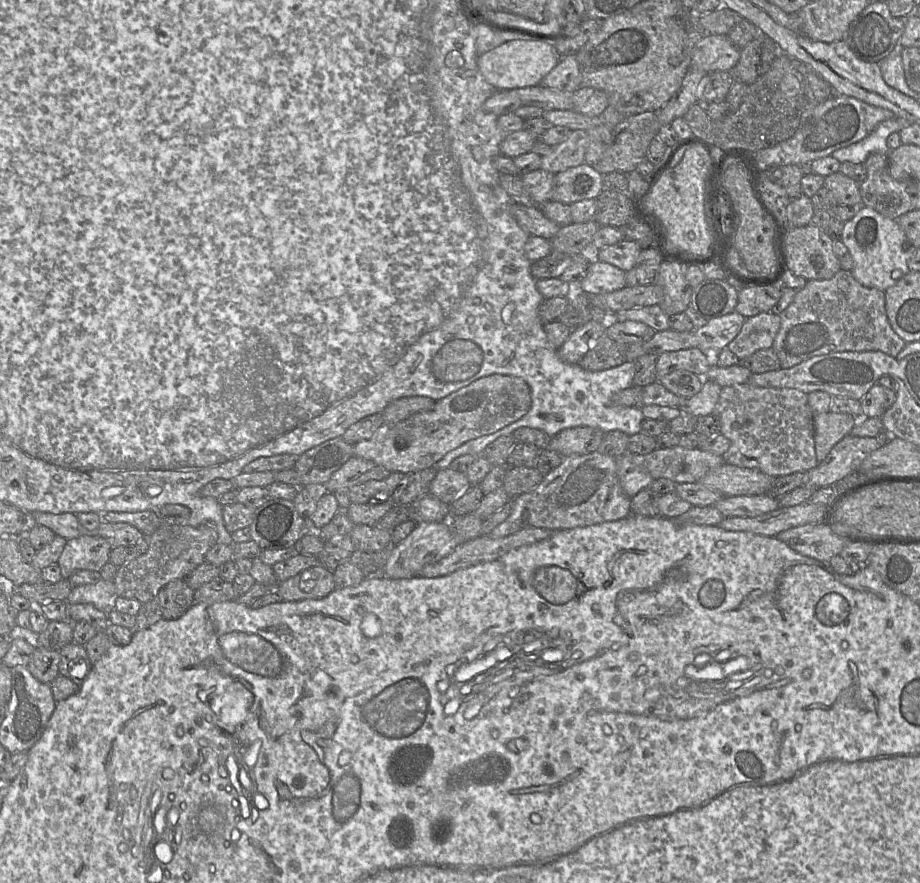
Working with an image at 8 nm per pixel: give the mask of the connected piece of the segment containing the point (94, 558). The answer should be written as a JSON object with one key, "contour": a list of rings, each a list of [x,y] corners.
{"contour":[[[85,533],[67,540],[57,562],[62,577],[67,579],[78,570],[100,572],[109,562],[111,550],[108,541],[96,533]]]}

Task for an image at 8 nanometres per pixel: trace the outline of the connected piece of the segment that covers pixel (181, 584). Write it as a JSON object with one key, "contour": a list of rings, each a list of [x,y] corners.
{"contour":[[[176,579],[166,584],[157,595],[162,618],[175,620],[182,617],[194,605],[194,590],[185,580]]]}

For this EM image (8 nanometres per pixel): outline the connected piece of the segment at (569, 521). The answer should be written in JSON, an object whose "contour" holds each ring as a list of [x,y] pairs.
{"contour":[[[598,451],[566,457],[533,491],[511,500],[510,515],[488,536],[506,537],[524,528],[574,529],[620,520],[631,514],[631,498],[620,486],[616,459]]]}

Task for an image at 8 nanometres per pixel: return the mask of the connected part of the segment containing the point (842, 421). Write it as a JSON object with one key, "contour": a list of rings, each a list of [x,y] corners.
{"contour":[[[832,411],[814,414],[815,450],[817,461],[823,461],[832,448],[849,435],[859,419],[847,413]]]}

